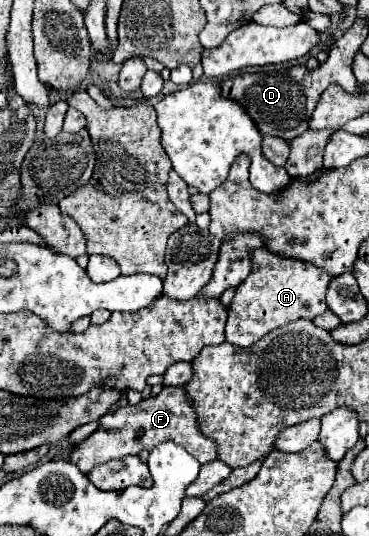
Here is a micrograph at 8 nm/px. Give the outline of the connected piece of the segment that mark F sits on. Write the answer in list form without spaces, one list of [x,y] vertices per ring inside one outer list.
[[[168,386],[158,396],[142,400],[136,406],[132,406],[132,404],[120,406],[120,408],[108,412],[106,416],[102,416],[98,424],[100,424],[98,430],[84,442],[76,444],[70,454],[72,464],[76,464],[80,468],[80,472],[84,472],[84,474],[88,474],[94,466],[98,466],[102,462],[122,458],[128,454],[140,454],[140,450],[144,450],[144,448],[152,450],[154,446],[158,446],[160,442],[166,442],[166,440],[174,440],[176,444],[184,446],[200,464],[216,460],[216,444],[198,432],[196,412],[192,410],[192,406],[186,400],[184,386]]]

